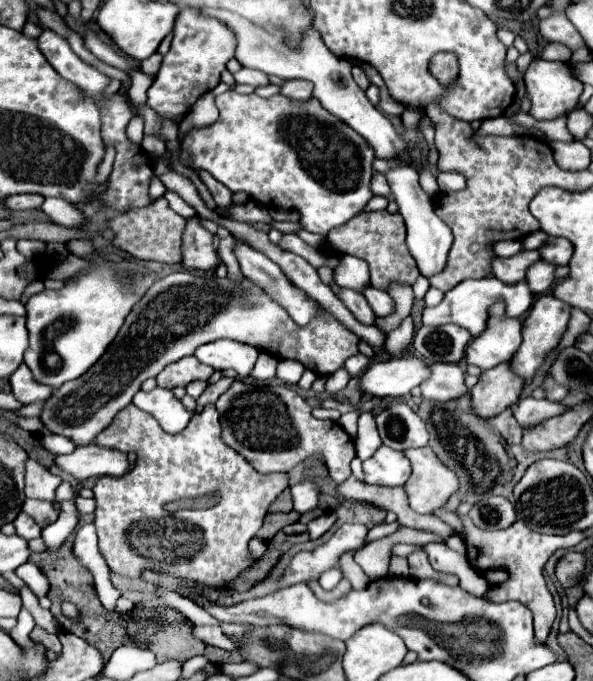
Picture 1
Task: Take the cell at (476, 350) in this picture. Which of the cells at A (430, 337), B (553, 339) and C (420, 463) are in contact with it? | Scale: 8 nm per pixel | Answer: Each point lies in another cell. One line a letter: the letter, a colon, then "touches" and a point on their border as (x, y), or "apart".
A: touches (466, 346)
B: touches (520, 341)
C: apart

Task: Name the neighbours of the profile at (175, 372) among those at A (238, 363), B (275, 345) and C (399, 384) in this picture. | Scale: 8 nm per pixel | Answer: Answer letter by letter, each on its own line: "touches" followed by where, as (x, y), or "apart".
A: touches (204, 363)
B: touches (173, 361)
C: apart

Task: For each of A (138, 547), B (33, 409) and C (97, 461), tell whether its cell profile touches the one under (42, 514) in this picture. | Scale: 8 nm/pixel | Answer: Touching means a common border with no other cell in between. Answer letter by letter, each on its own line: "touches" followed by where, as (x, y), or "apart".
A: apart
B: apart
C: apart

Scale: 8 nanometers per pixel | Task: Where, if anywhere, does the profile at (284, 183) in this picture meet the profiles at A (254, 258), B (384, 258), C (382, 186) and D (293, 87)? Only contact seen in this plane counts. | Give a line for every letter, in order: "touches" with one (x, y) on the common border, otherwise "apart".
A: apart
B: touches (343, 223)
C: touches (370, 183)
D: touches (293, 98)

